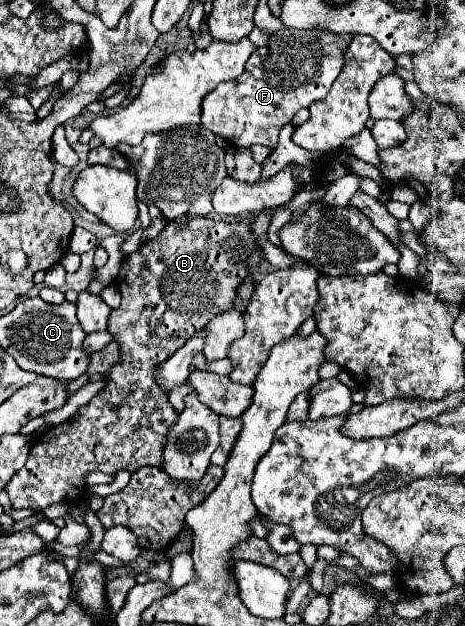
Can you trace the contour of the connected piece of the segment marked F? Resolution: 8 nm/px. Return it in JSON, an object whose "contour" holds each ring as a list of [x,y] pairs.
{"contour":[[[280,29],[274,35],[270,35],[268,45],[258,47],[254,55],[248,59],[244,73],[234,79],[220,83],[212,93],[208,93],[202,101],[202,125],[210,127],[210,131],[218,133],[222,139],[226,139],[230,145],[236,147],[252,147],[254,143],[276,147],[278,133],[282,125],[290,123],[296,111],[310,107],[312,103],[324,99],[336,81],[342,65],[344,65],[344,49],[350,45],[354,35],[346,33],[326,33],[320,29]]]}

